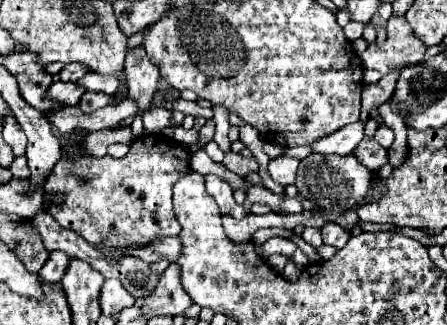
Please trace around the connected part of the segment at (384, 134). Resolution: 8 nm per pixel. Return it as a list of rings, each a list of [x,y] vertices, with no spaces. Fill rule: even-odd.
[[[384,124],[376,130],[376,134],[374,134],[374,138],[378,140],[378,144],[382,144],[384,148],[390,148],[392,146],[392,140],[394,140],[394,134],[392,134],[392,130],[390,128],[386,128]]]

